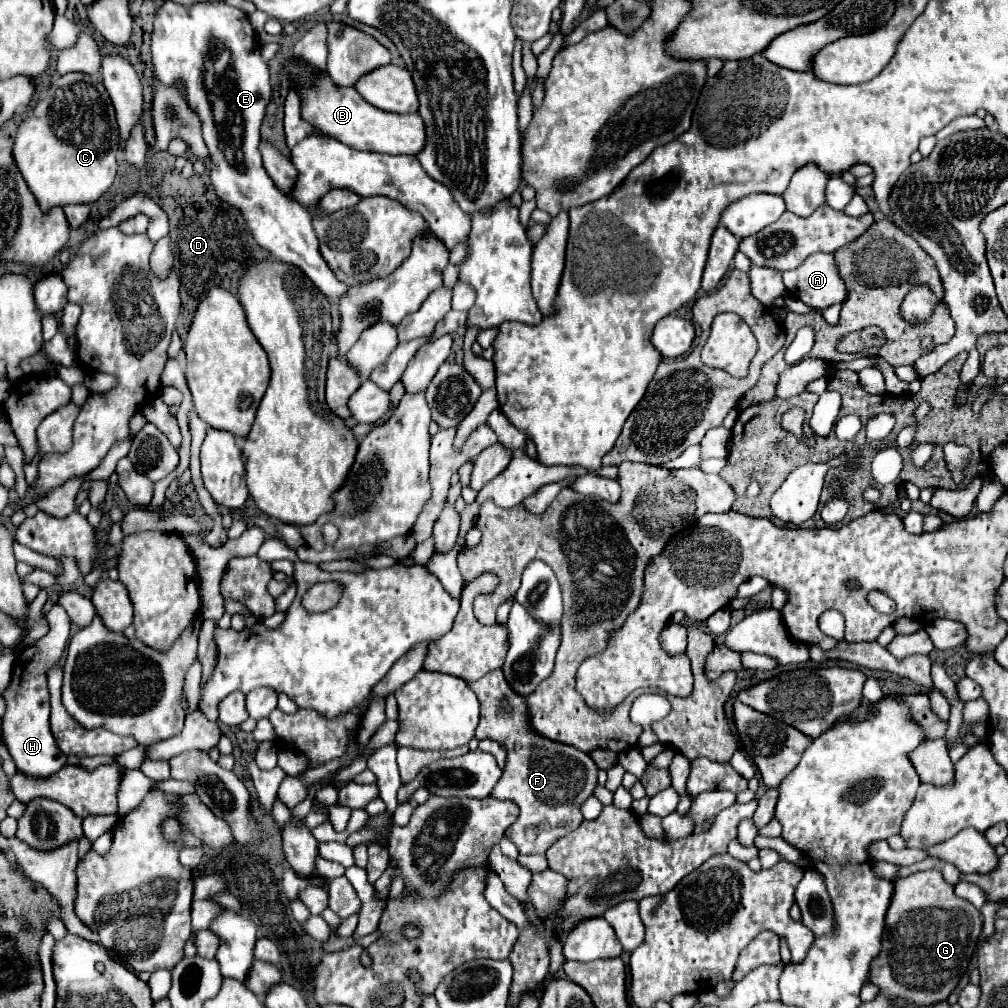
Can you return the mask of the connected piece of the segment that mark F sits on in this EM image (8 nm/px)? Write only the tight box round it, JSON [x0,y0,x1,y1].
[468,670,598,854]

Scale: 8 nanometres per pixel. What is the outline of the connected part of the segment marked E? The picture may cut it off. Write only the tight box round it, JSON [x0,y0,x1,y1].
[152,2,348,298]

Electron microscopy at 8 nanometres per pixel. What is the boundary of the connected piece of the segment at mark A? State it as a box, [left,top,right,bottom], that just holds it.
[782,254,846,310]

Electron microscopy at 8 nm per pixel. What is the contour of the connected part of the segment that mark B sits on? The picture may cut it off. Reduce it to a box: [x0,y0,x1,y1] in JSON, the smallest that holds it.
[286,58,426,156]

